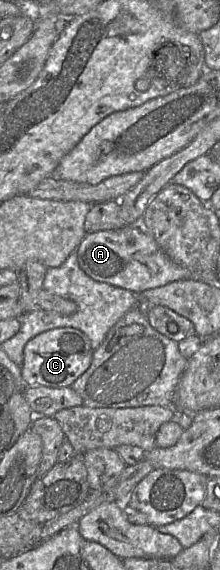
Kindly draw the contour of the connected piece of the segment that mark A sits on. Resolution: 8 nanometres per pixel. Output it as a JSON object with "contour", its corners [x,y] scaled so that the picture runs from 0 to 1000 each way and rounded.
{"contour":[[[641,382],[550,402],[391,411],[341,437],[364,470],[418,489],[614,516],[809,491],[909,491],[909,482],[795,461],[718,432]]]}

